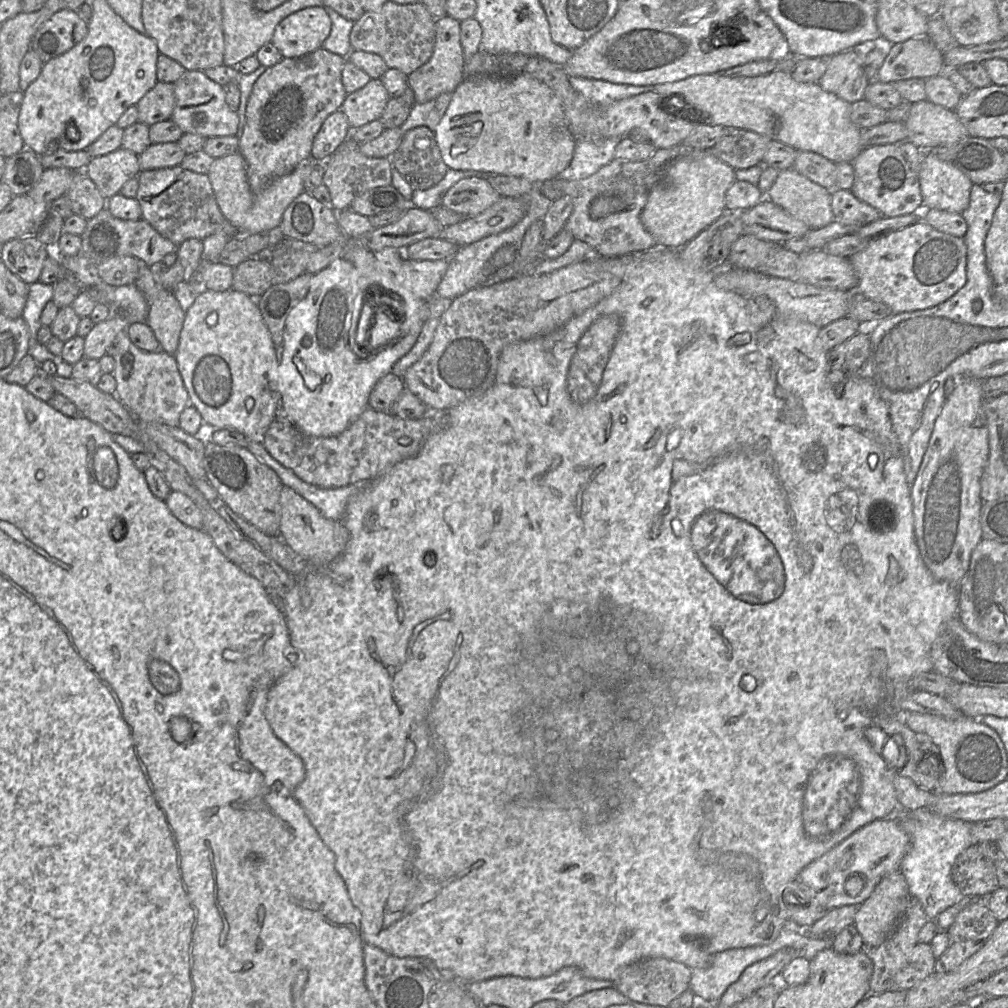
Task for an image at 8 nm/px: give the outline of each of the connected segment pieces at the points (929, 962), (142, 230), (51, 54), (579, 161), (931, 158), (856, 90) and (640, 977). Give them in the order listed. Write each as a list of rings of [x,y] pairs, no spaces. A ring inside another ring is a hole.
[[[917,943],[909,955],[905,966],[897,973],[894,985],[889,991],[908,991],[923,979],[934,973],[936,958],[930,944]]]
[[[107,208],[87,220],[81,239],[81,254],[95,265],[115,256],[134,256],[148,267],[156,266],[167,254],[176,253],[179,246],[160,235],[144,219],[137,221],[118,219],[112,216]]]
[[[75,10],[54,13],[36,31],[30,43],[43,63],[70,50],[88,33],[88,23]]]
[[[621,137],[601,140],[575,141],[574,153],[570,164],[554,179],[580,180],[596,173],[614,157],[614,151]]]
[[[931,151],[923,153],[917,173],[924,209],[939,209],[947,212],[962,213],[969,205],[970,190],[973,183],[954,165],[941,160]]]
[[[850,49],[831,56],[818,81],[821,88],[850,104],[864,98],[869,84],[862,66],[864,50]]]
[[[662,957],[644,958],[626,966],[613,981],[621,994],[632,1001],[667,1007],[683,992],[690,990],[692,970],[683,963]]]

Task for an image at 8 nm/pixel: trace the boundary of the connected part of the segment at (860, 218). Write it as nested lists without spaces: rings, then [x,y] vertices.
[[[834,188],[831,192],[834,221],[852,227],[862,227],[882,218],[874,207],[857,199],[850,190]]]

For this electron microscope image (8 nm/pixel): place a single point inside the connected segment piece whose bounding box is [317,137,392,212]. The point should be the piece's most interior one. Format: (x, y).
(348, 173)

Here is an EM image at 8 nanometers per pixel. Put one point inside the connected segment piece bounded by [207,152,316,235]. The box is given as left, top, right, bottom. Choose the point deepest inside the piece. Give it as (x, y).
(249, 212)

